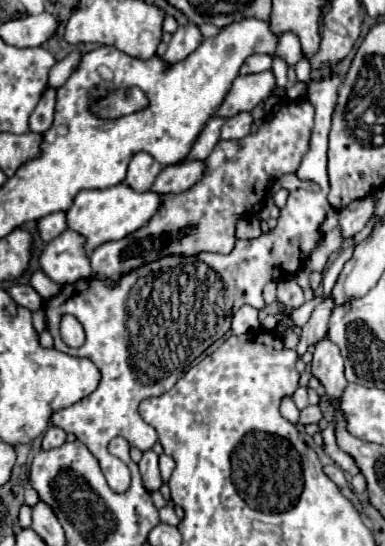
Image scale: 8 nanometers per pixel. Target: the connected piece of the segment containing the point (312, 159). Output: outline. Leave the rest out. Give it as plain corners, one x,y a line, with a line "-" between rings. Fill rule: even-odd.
330,73
318,81
310,81
308,85
308,101
312,103
316,115
310,149
302,157
296,175
298,179
316,181
320,191
290,191
290,197
280,209
278,225
274,229
262,233
258,239
238,239
228,255
166,255
122,275
116,285
112,285
112,279
78,279
76,283
62,287
62,291
56,295
60,299
52,297
44,303
46,307
42,307
42,311
48,331
54,337
54,349
72,357
86,357
100,371
100,383
96,391
70,407
54,411
50,425
60,427
66,433
74,433
76,439
90,449
114,491
128,489
130,469
124,461
108,453
110,439
120,435
140,451
152,449
152,445
158,441
156,429
150,427
138,413
140,401
172,389
172,385
178,381
178,367
182,375
186,365
190,365
206,347
210,347
230,329
232,307
233,311
245,304
258,310
264,308
262,290
265,283
274,279
276,265
300,265
302,269
308,255
322,243
324,233
320,225
326,217
326,211
330,209
326,199
330,189
326,173
328,133
340,85
342,77
336,73
-
64,313
74,315
84,327
86,341
80,349
68,347
58,333
60,317

